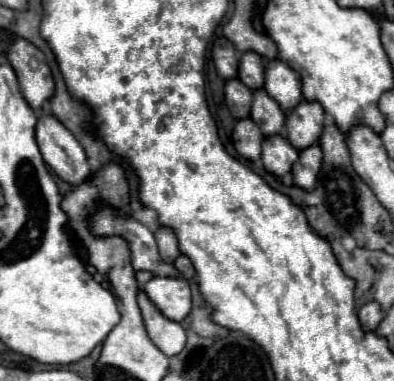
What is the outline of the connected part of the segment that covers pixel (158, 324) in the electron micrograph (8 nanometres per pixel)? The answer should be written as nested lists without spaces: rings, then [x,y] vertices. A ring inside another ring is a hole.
[[[139,290],[137,294],[137,302],[143,314],[143,324],[147,328],[149,338],[153,340],[153,344],[167,356],[177,356],[183,348],[185,348],[185,330],[181,328],[181,324],[165,318],[155,304],[147,298],[147,294],[143,290]]]

